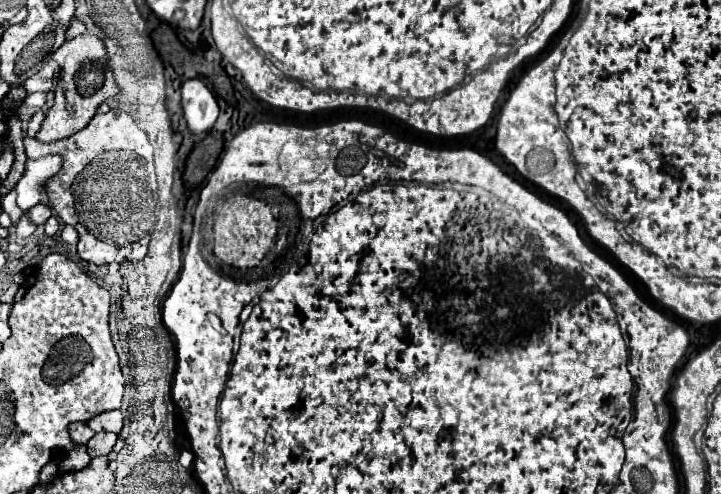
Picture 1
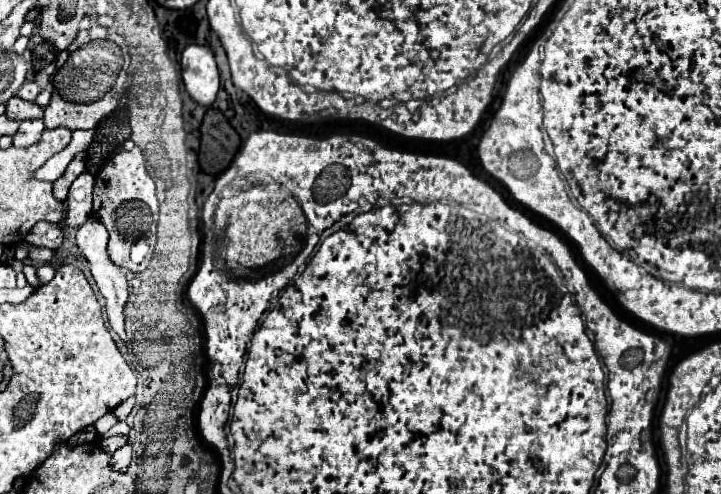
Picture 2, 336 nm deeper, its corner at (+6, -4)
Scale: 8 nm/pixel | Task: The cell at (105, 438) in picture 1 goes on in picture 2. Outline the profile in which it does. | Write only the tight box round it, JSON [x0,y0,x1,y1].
[112,445,134,471]

